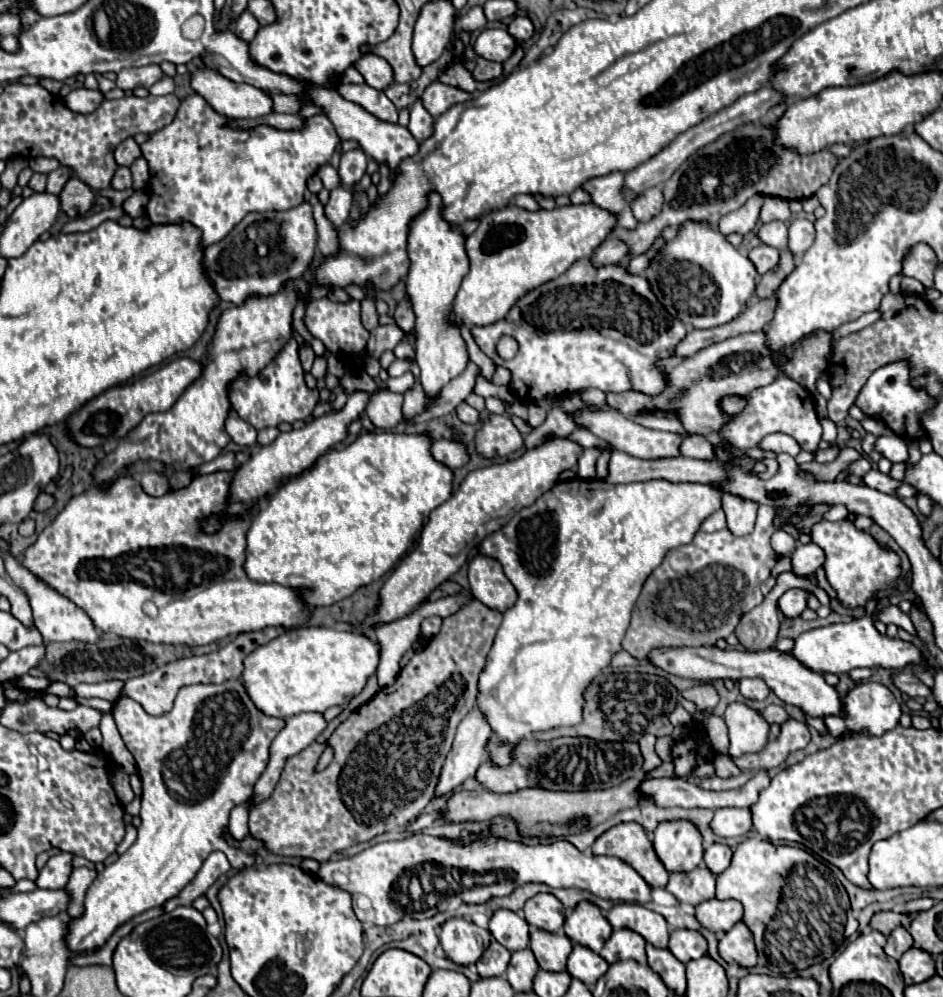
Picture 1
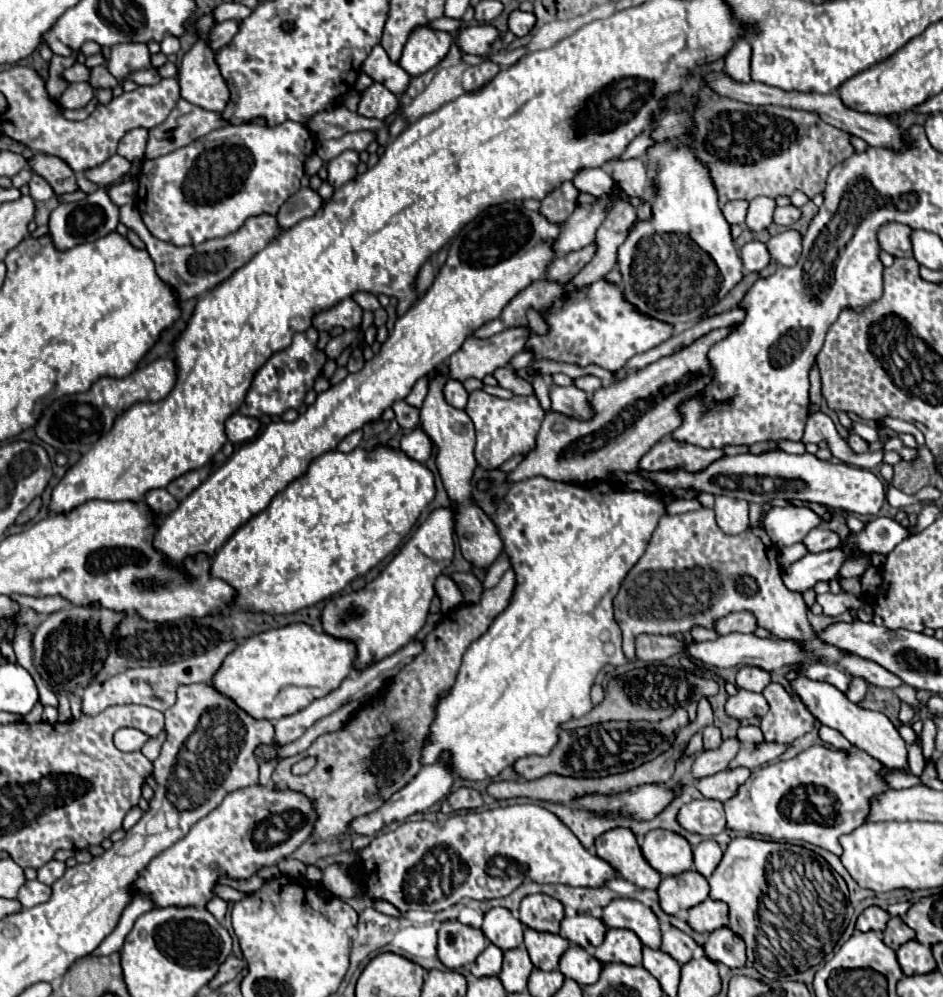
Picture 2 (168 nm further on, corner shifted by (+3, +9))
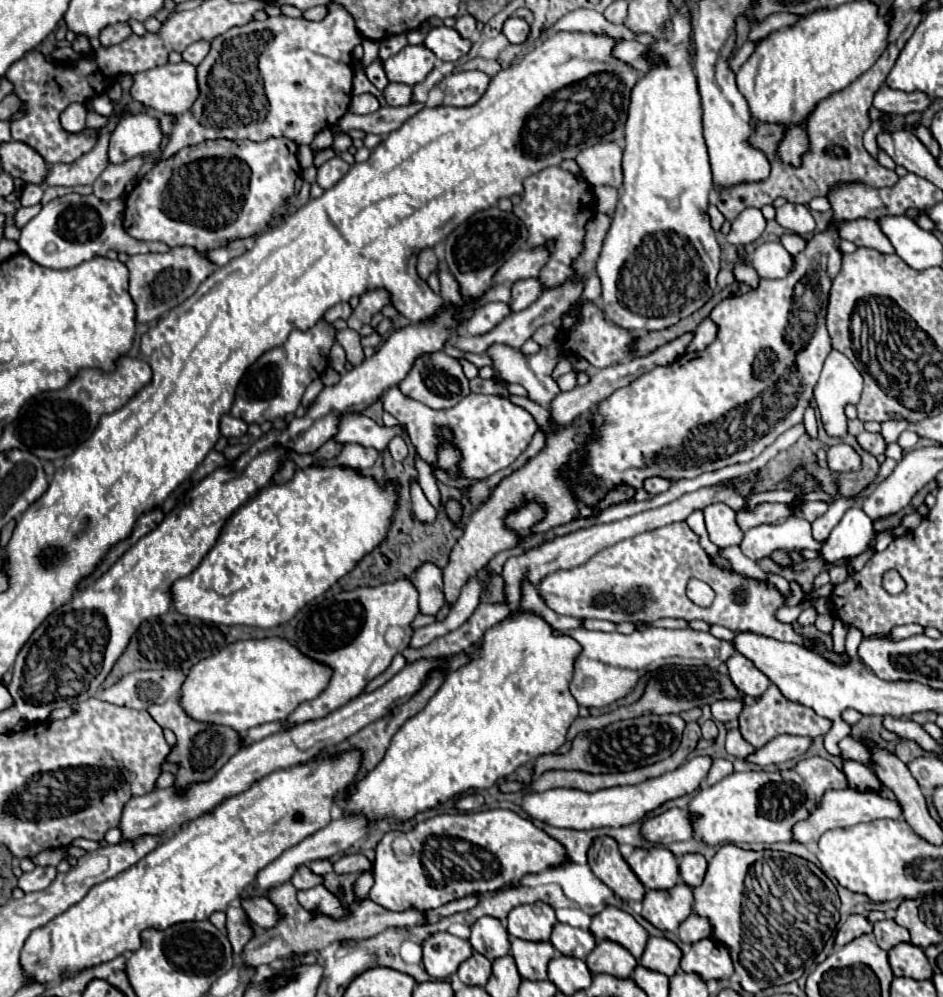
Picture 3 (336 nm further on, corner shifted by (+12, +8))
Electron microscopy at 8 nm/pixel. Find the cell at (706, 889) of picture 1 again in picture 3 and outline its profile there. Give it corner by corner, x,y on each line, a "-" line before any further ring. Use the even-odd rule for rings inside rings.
676,883
672,891
646,891
642,901
642,917
662,931
676,931
692,913
694,895
686,883

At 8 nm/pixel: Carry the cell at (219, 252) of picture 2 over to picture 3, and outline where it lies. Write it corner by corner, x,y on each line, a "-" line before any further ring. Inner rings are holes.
174,247
166,253
132,255
126,265
130,269
130,295
136,303
138,323
154,321
168,313
172,307
184,303
196,291
196,287
216,269
208,255
196,251
194,247

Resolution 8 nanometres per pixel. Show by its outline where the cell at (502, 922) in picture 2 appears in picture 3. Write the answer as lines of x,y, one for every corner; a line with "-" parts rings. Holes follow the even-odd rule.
480,917
472,925
470,945
474,951
482,953
488,959
498,959
510,953
510,941
508,931
496,917

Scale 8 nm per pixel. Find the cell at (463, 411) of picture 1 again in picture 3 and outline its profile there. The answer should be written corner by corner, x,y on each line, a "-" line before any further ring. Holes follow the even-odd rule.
432,353
432,355
422,355
414,369
408,373
408,377
398,385
400,391
424,405
428,405
430,409
450,409
454,407
460,399
464,399
470,393
468,387
468,379
462,373
460,363
444,353

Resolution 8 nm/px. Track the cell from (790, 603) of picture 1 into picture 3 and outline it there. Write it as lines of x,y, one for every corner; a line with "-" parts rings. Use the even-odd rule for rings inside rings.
850,507
840,519
840,523
832,529
828,541
824,541
820,557
826,563
854,559
866,553
874,539
876,529
872,519
860,507

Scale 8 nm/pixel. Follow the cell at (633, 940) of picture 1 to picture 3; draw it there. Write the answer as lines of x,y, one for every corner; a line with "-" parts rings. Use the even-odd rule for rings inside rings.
598,943
594,947
594,951
586,957
586,965
588,969
596,975
596,973
610,973
614,977
626,979
632,975
634,967
636,967
636,959
632,955
628,955
628,951
624,951
624,947
620,947
620,943

